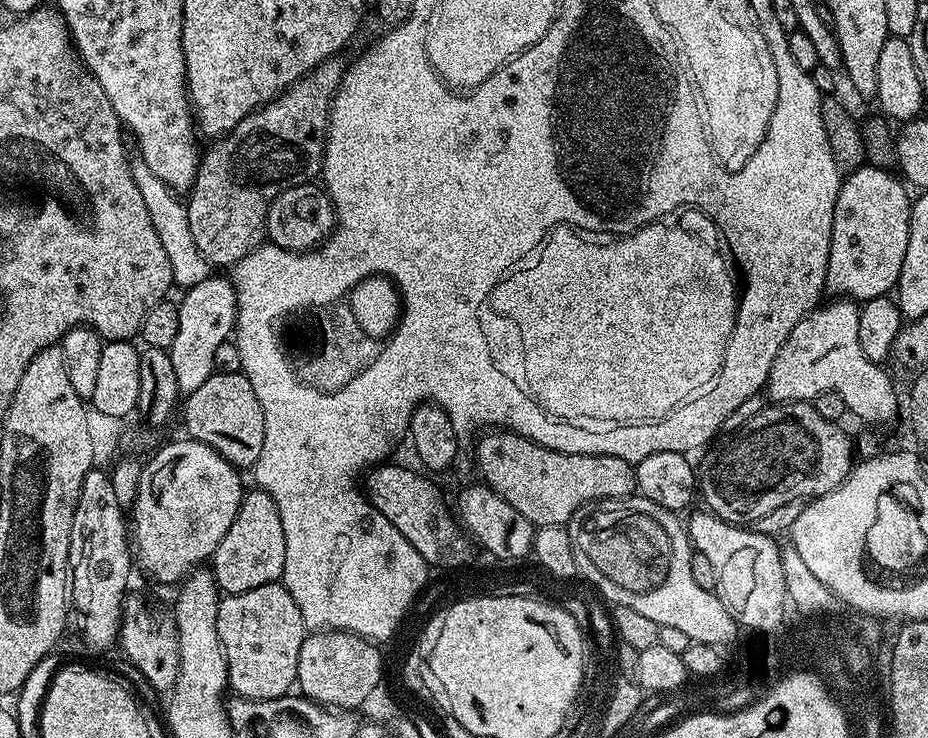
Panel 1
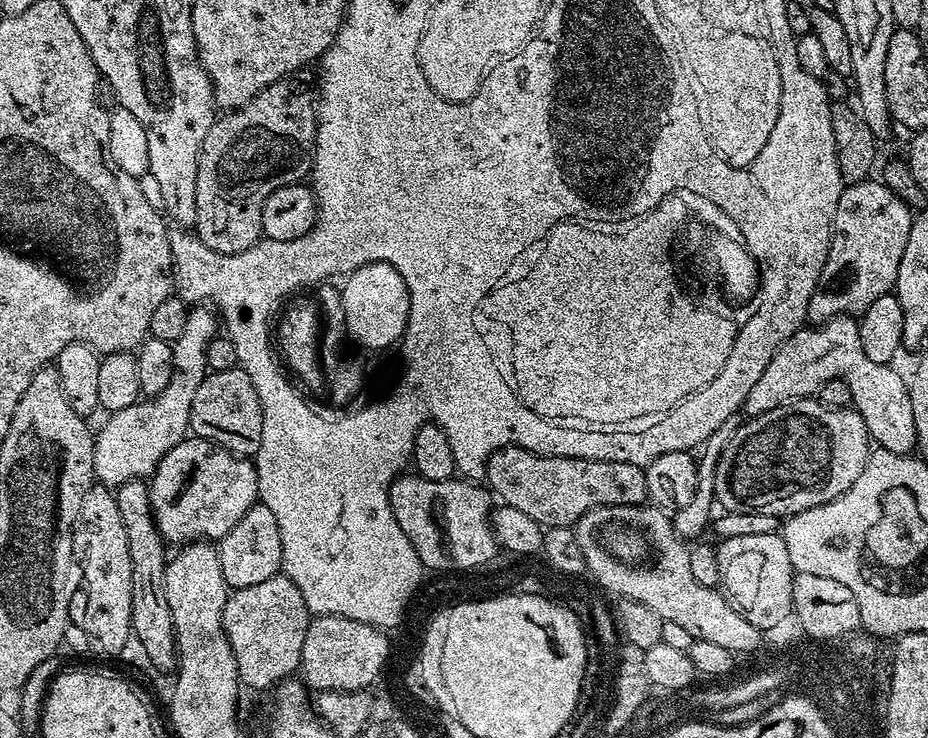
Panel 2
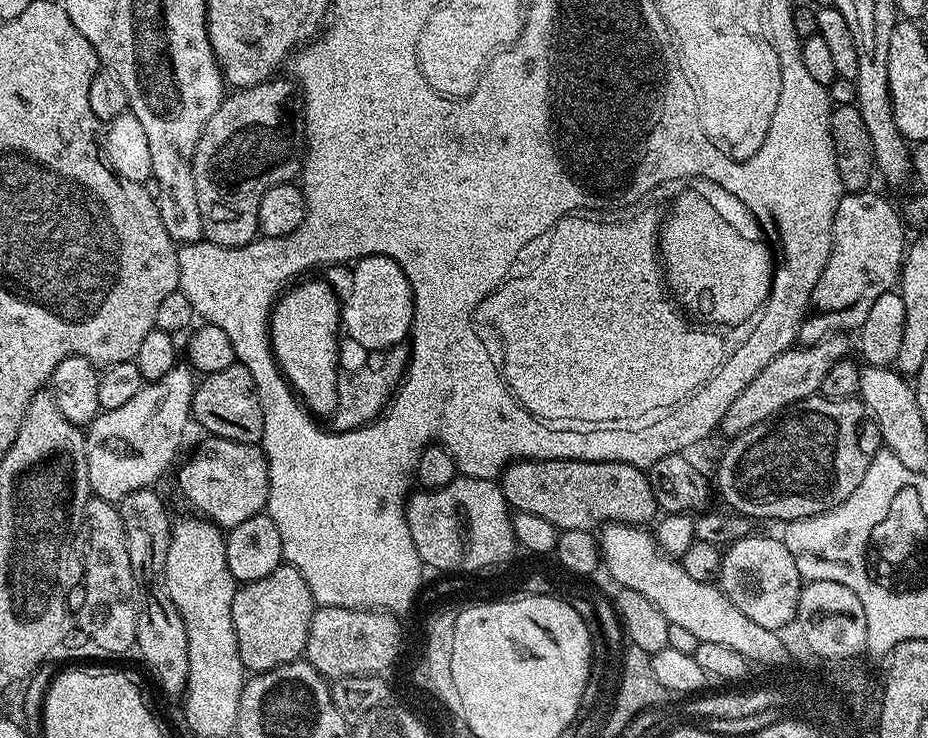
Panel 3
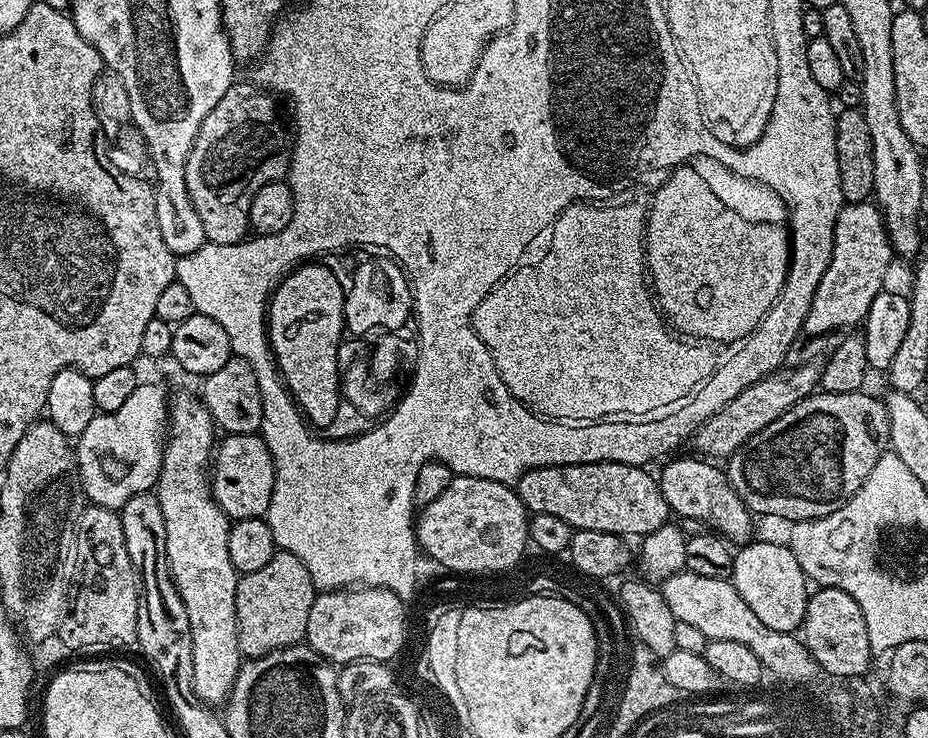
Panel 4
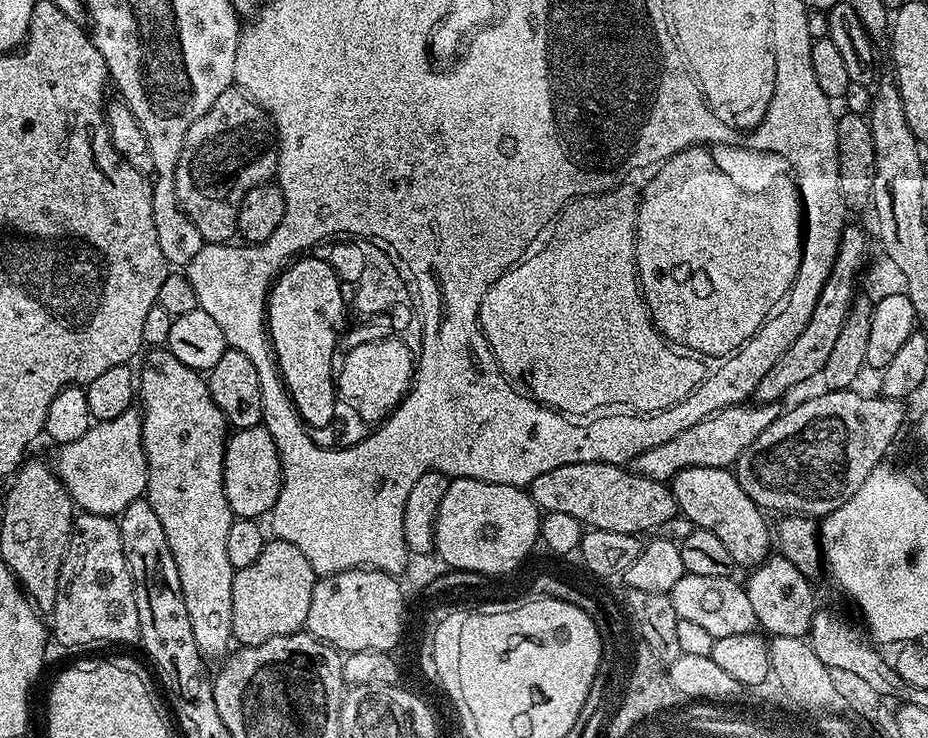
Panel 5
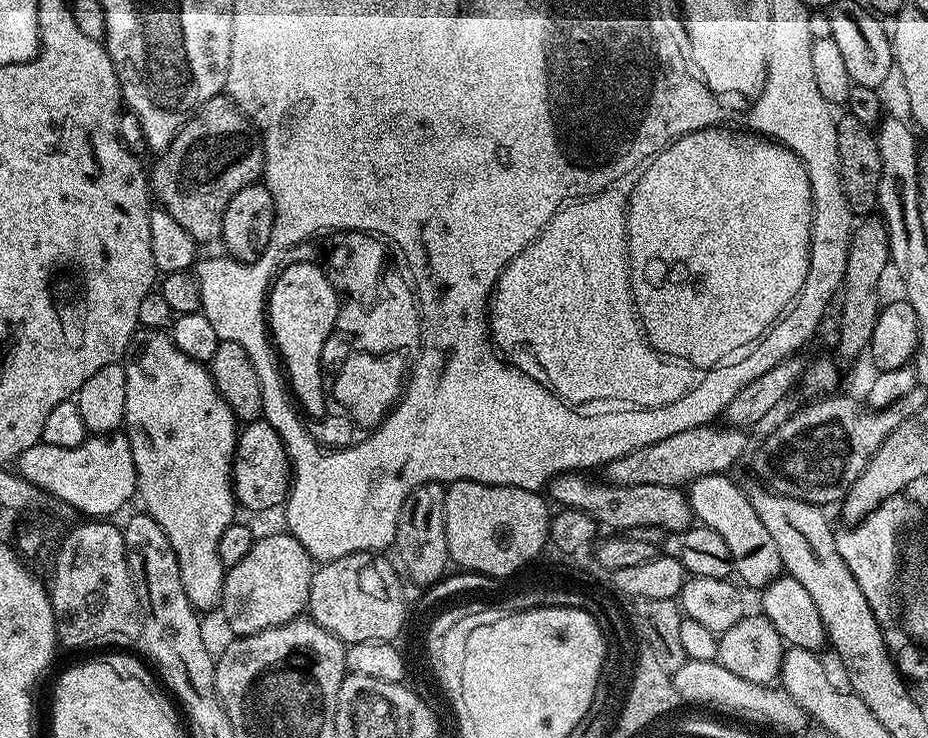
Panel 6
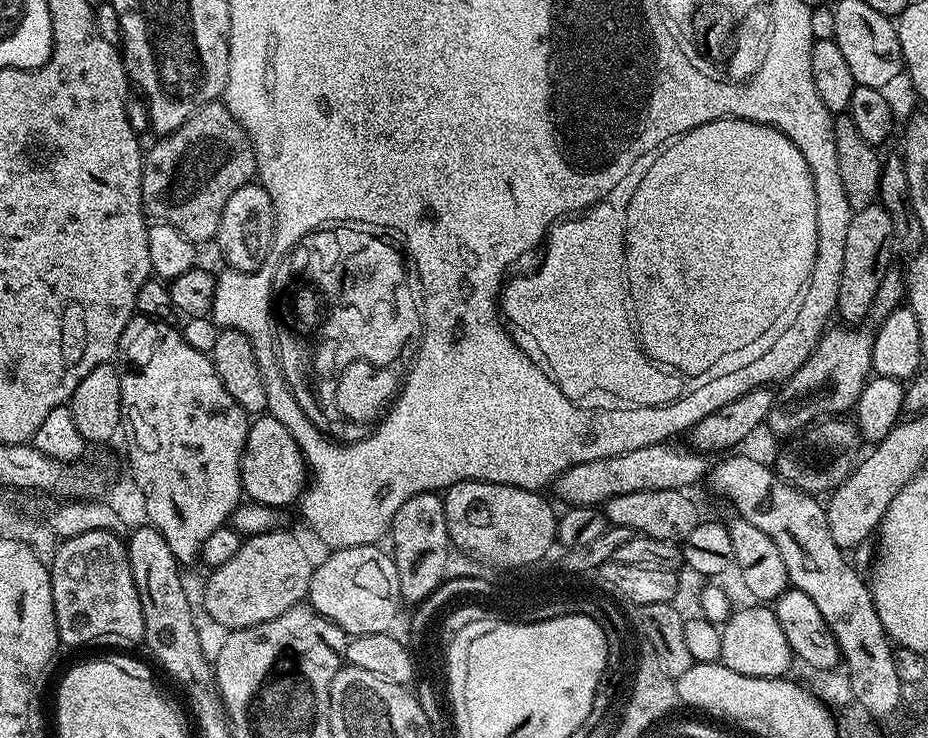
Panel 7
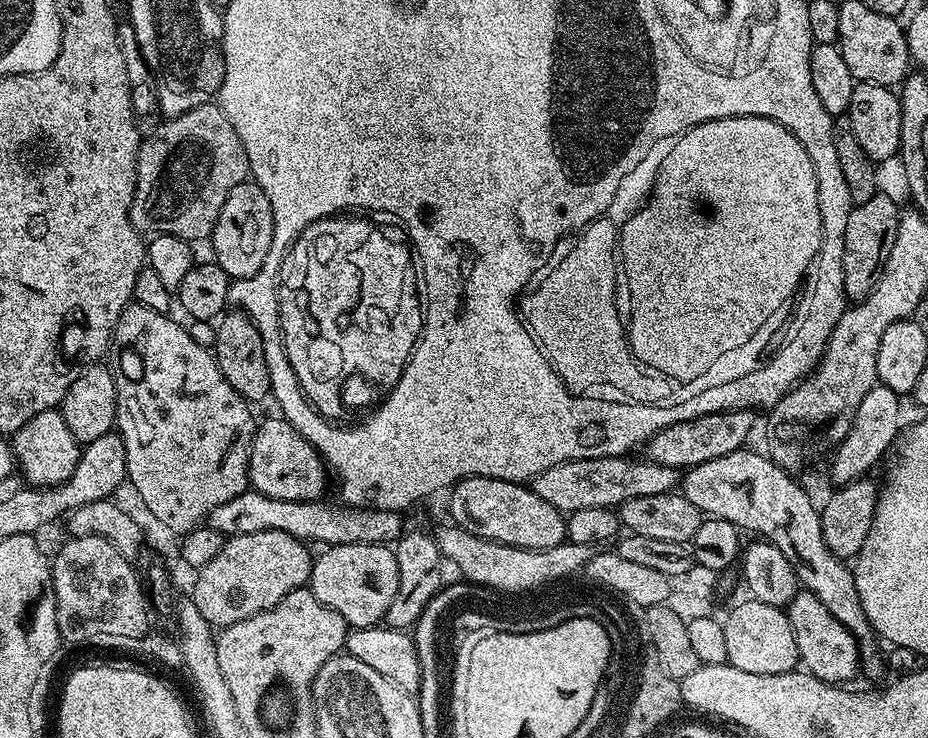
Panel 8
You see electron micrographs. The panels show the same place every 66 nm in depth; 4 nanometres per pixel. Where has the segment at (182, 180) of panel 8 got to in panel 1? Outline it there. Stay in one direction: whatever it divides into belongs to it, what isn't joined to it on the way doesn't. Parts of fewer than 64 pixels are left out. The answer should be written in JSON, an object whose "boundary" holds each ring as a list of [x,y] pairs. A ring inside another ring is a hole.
{"boundary":[[[329,58],[320,63],[317,68],[297,84],[291,84],[286,91],[275,96],[268,104],[262,105],[257,112],[252,112],[246,118],[242,118],[242,122],[238,122],[238,126],[234,126],[234,130],[230,130],[227,136],[217,139],[216,144],[209,152],[205,151],[200,157],[200,168],[196,171],[196,180],[192,183],[192,190],[186,200],[188,209],[188,225],[190,226],[190,234],[194,238],[194,246],[198,246],[198,250],[208,259],[209,265],[228,264],[227,266],[236,265],[242,258],[246,258],[259,248],[266,240],[266,229],[268,226],[268,211],[274,202],[274,198],[278,198],[278,194],[282,194],[286,190],[290,190],[299,184],[313,183],[321,175],[324,167],[324,143],[328,137],[328,115],[332,112],[332,100],[336,96],[336,89],[340,86],[340,78],[344,74],[345,65],[339,64],[339,59]]]}

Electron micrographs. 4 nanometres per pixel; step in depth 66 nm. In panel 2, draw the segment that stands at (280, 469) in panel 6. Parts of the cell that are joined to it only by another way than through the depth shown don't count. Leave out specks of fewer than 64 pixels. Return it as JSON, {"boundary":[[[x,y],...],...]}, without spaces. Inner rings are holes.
{"boundary":[[[195,434],[158,462],[148,480],[148,493],[160,536],[175,546],[219,542],[260,499],[255,463]]]}

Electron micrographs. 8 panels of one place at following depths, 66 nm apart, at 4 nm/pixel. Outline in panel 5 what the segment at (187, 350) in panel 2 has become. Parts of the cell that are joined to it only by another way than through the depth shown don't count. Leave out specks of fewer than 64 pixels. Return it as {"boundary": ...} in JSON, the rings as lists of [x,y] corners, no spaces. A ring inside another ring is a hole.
{"boundary":[[[135,407],[118,418],[93,423],[92,427],[69,444],[59,445],[54,471],[66,486],[73,505],[81,513],[119,517],[130,502],[141,499],[148,491],[148,463],[142,442],[142,416]]]}

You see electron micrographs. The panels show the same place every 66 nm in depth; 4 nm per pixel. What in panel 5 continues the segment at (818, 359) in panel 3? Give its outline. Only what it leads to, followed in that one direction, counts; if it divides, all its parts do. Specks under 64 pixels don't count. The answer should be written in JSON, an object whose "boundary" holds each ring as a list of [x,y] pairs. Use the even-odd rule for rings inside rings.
{"boundary":[[[745,402],[731,404],[728,408],[718,410],[713,416],[707,416],[702,422],[690,426],[690,430],[682,430],[670,442],[662,442],[662,446],[653,446],[644,450],[630,461],[631,471],[637,472],[642,478],[654,478],[671,482],[682,470],[694,466],[710,466],[711,468],[731,469],[736,460],[780,416],[782,411],[779,403]]]}

